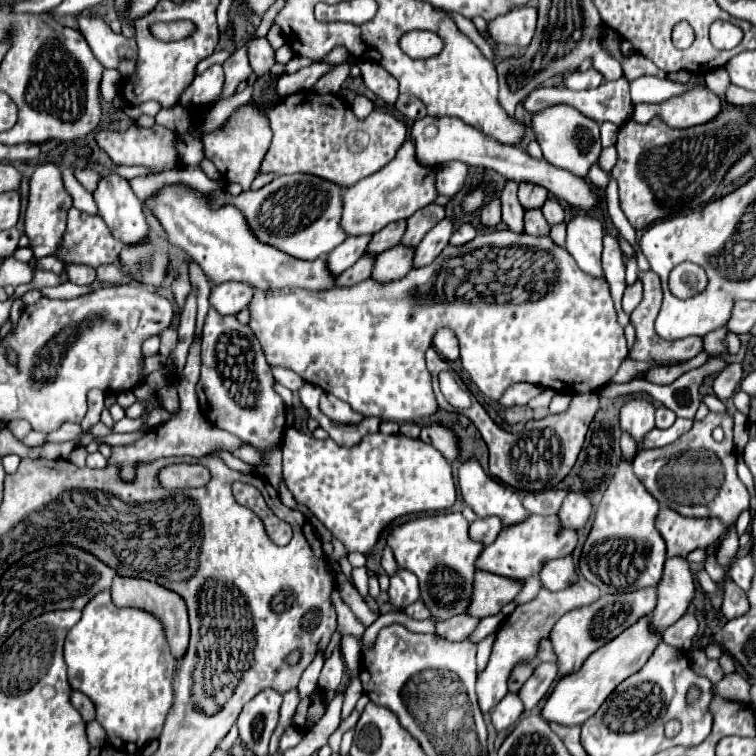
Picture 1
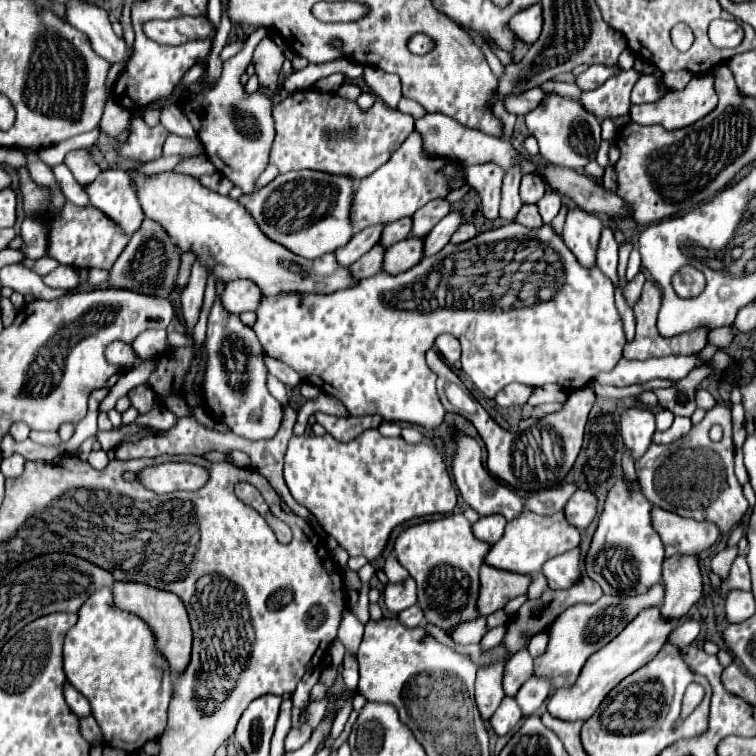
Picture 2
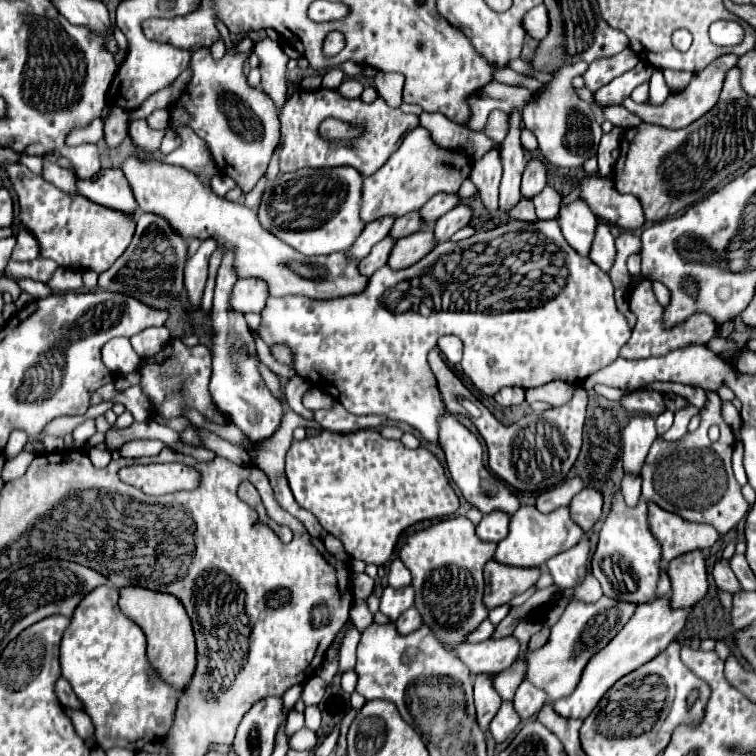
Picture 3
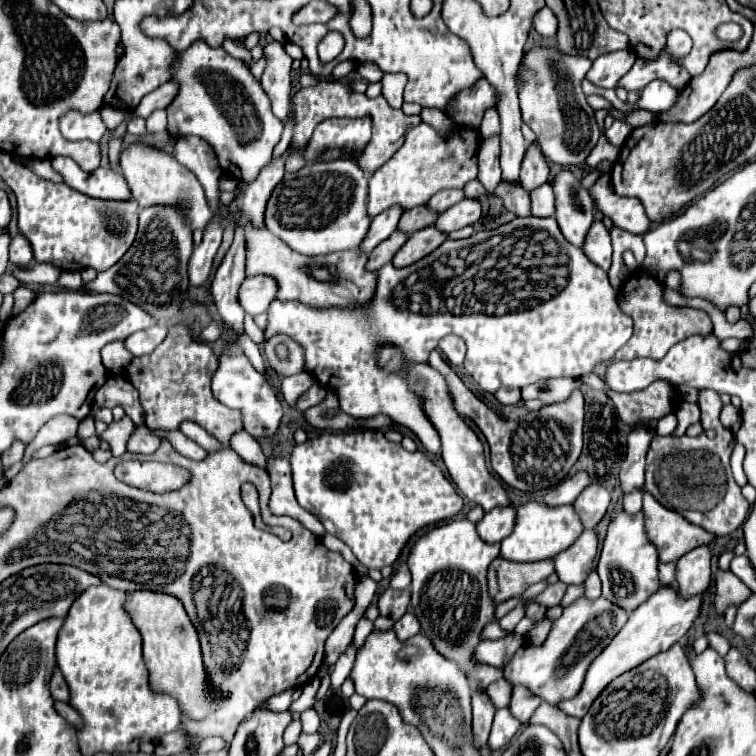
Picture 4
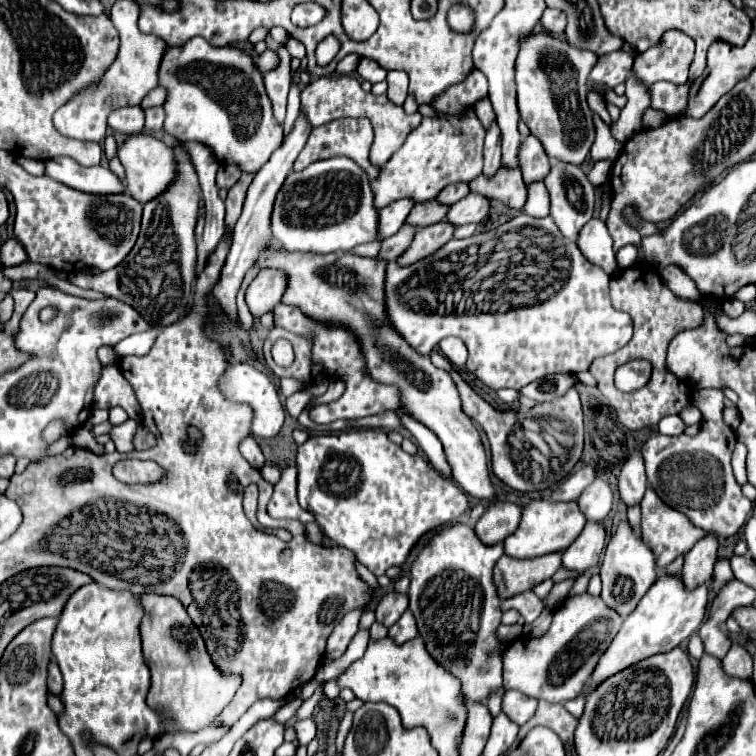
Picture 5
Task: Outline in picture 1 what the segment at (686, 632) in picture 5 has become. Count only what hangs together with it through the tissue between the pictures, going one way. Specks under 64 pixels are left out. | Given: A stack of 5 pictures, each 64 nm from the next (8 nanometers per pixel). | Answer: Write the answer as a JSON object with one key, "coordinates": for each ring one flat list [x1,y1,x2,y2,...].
{"coordinates":[[650,616,640,618,634,626,630,626,618,638,614,638,614,642,608,642,606,646,602,646,602,650,596,650,594,654,590,654,590,658,584,662,584,666,576,674,570,674,558,680,556,688,552,690,552,694,548,696,542,708,544,720,558,722,564,726,584,724,622,680,638,672,648,662,658,642,660,642,660,632,654,632,654,628,650,626]]}

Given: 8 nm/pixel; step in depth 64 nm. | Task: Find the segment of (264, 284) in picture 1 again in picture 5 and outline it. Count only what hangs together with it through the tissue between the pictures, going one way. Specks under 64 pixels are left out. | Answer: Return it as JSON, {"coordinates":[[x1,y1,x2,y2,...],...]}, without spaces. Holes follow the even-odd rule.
{"coordinates":[[132,134,128,136,122,146,118,146,118,158,126,170,126,190,138,200,138,202,148,202,162,194,166,186,174,180,176,174,176,162,172,150,158,138,150,134],[270,246,256,264,260,268,280,268,288,274,288,288,282,298,284,304,298,306,316,322,352,330,366,362,366,376,374,378,374,382,396,386,400,390,400,410,414,416,414,420,428,426,428,430,440,438,446,460,454,472,454,482,474,498,490,500,494,496,482,438,470,416,462,410,462,400,454,380,446,374,446,370,436,368,430,356,418,354,410,348,394,326,390,326,384,288,388,262,380,262,378,258,362,258,350,252,340,256,338,252,302,254]]}

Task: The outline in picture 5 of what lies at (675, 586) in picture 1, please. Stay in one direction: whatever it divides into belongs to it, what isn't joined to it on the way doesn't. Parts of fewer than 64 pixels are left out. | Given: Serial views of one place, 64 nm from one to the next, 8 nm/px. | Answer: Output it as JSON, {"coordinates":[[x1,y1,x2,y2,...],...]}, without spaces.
{"coordinates":[[706,534,702,540,694,544,694,548,686,554,686,562,682,568,682,580,686,588,696,588,712,580,714,564,718,562,718,536]]}

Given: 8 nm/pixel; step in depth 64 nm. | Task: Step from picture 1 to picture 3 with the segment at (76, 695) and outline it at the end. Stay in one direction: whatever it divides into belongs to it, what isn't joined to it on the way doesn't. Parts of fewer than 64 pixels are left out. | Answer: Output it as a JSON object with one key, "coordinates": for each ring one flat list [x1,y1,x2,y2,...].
{"coordinates":[[58,678,54,692,56,692,56,696,58,696,60,704,64,704,64,706,70,706,70,708,80,708,80,702,78,702,76,694,72,692,72,688,70,688,68,680,64,680,64,678]]}

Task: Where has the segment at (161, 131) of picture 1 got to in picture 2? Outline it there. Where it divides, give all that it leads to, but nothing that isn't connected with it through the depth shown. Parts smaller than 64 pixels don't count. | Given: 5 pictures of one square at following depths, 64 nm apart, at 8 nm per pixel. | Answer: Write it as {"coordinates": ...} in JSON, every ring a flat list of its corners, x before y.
{"coordinates":[[136,116,132,118,128,139,120,148,120,156,128,160,140,160,140,162,156,160,162,154,162,144,166,136,168,136,168,130,164,126,150,128,140,116]]}

